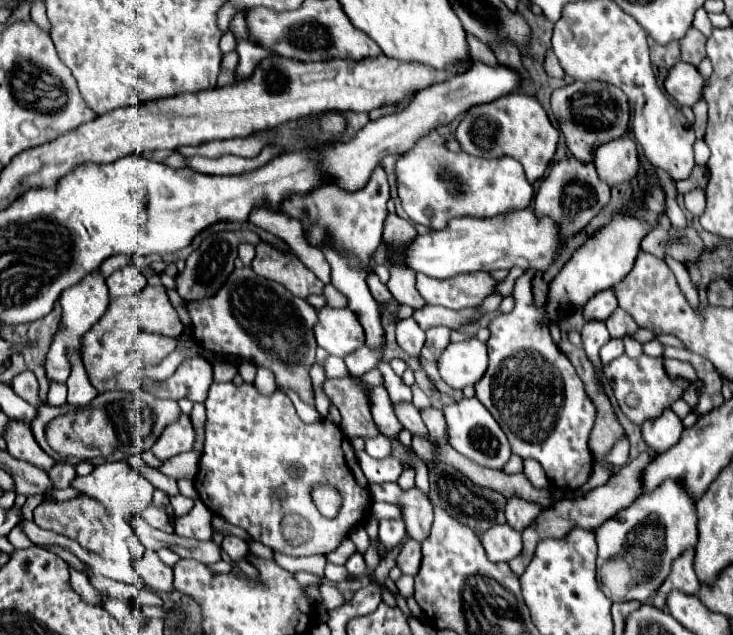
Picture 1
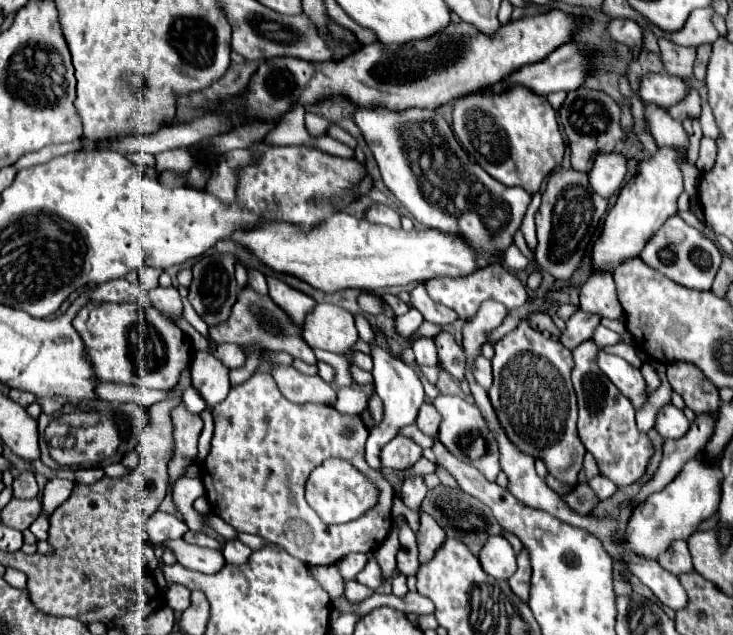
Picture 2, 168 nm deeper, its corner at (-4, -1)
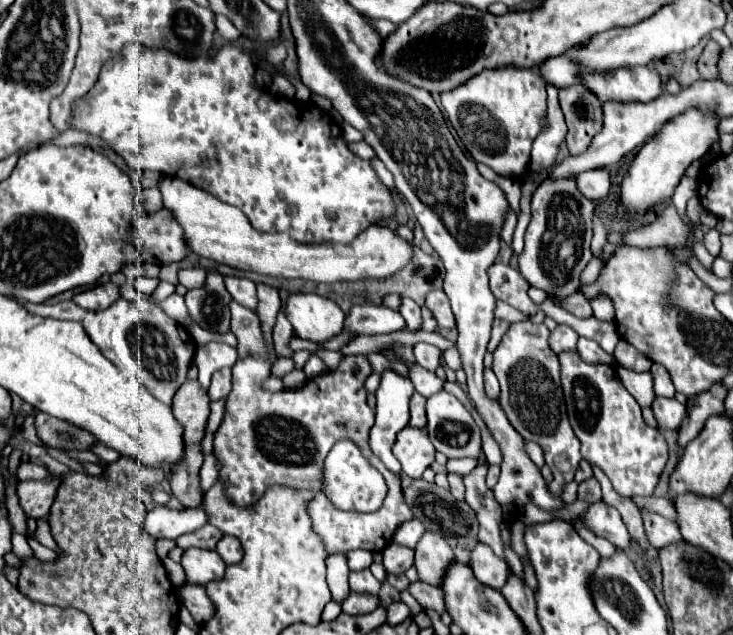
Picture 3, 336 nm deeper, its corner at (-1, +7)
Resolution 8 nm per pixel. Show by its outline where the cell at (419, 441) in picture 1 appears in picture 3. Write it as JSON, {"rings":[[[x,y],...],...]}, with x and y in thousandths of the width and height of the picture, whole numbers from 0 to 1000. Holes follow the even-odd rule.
{"rings":[[[610,746],[610,756],[613,756],[615,778],[618,778],[623,787],[632,787],[632,784],[634,784],[634,762],[632,762],[632,750],[629,750],[629,746]]]}

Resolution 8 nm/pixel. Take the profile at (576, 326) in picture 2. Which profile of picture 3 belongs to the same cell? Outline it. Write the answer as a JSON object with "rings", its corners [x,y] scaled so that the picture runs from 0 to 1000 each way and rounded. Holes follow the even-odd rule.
{"rings":[[[765,510],[752,523],[749,542],[752,542],[752,551],[763,557],[763,554],[771,554],[771,551],[782,551],[787,545],[787,535],[790,535],[790,526],[779,513]]]}

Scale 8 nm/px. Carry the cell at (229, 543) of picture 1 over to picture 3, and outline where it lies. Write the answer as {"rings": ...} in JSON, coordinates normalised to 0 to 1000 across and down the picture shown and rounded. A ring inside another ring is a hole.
{"rings":[[[304,844],[296,857],[296,872],[304,879],[307,888],[323,888],[332,879],[329,854],[321,844]]]}

